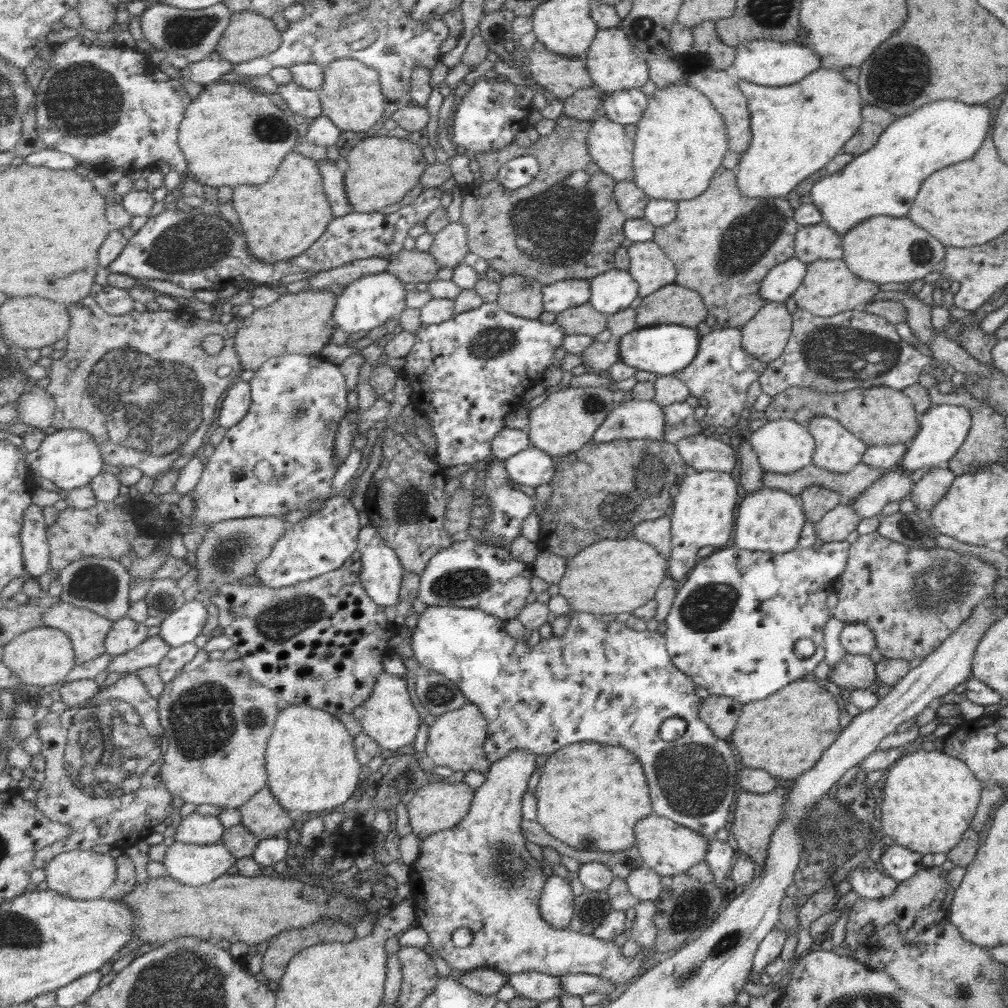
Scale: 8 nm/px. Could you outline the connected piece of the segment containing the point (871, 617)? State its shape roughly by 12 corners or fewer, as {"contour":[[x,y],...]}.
{"contour":[[879,532],[850,545],[832,617],[883,658],[931,655],[997,570]]}

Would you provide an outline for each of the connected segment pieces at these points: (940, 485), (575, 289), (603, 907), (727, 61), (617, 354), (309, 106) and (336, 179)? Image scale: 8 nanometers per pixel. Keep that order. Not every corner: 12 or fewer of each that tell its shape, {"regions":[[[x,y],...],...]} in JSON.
{"regions":[[[931,469],[914,483],[908,498],[930,512],[948,492],[955,474]],[[592,278],[544,287],[545,308],[556,314],[590,303]],[[606,891],[577,897],[570,927],[594,935],[613,909]],[[715,21],[692,29],[694,52],[706,54],[712,69],[730,71],[735,47],[719,39]],[[621,338],[594,341],[586,368],[605,374],[621,360]],[[294,81],[278,92],[294,113],[317,119],[325,113],[320,91]],[[334,160],[319,162],[337,217],[354,214],[346,174]]]}

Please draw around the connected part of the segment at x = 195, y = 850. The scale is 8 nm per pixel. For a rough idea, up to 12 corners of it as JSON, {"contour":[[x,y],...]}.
{"contour":[[175,841],[164,862],[170,876],[202,887],[238,857],[225,844]]}

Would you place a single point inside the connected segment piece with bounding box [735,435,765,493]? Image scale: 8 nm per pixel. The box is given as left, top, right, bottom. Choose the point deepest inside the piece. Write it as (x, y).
(751, 472)

